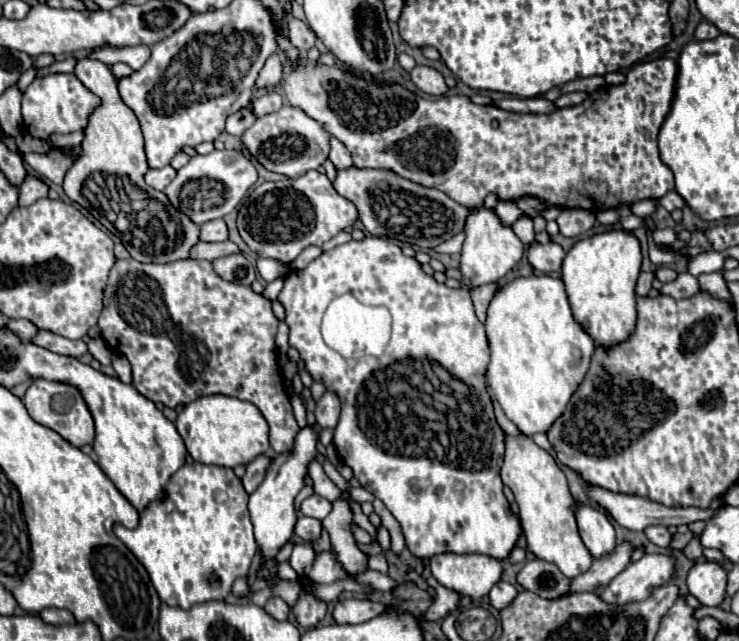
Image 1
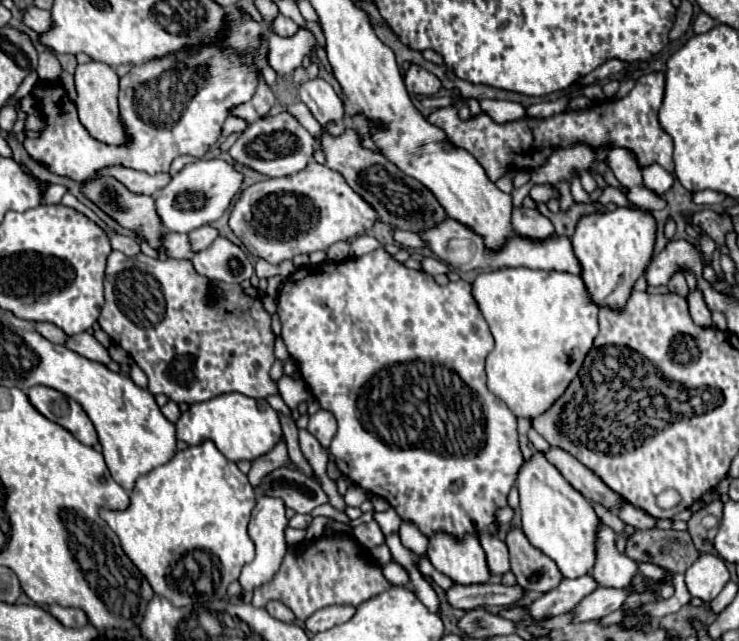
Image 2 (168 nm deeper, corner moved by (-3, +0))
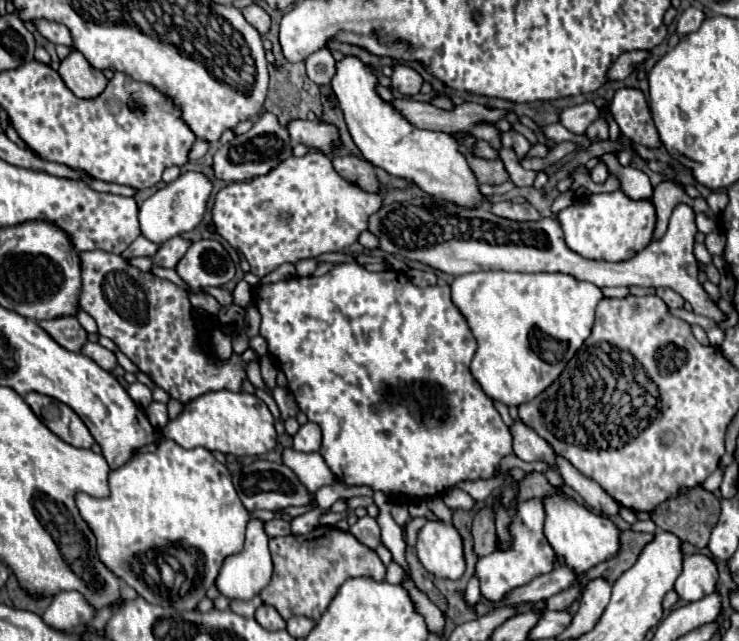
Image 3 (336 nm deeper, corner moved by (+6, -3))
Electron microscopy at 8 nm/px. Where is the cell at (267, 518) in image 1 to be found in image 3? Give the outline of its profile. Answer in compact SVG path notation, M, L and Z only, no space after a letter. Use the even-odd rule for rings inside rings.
M251 518L247 524L247 532L245 532L245 546L241 554L229 556L225 560L225 564L221 566L221 572L217 576L217 588L223 596L235 600L251 600L259 590L263 590L269 580L271 580L271 572L273 572L273 564L271 564L271 556L269 556L269 536L265 534L265 522L259 518Z

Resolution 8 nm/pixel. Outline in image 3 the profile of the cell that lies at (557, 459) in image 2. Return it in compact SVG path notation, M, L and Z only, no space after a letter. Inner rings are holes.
M515 420L511 434L513 434L513 452L517 458L525 462L545 462L553 470L557 470L555 450L541 436L537 436L531 428L521 424L521 420Z

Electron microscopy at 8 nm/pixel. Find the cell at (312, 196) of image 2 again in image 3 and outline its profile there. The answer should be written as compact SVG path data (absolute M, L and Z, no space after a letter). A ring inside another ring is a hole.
M309 152L303 158L287 158L267 176L249 182L233 182L219 190L213 206L213 222L235 250L251 264L251 272L265 276L277 266L323 252L339 252L351 246L369 226L369 214L381 208L381 196L369 194L343 180L327 156Z

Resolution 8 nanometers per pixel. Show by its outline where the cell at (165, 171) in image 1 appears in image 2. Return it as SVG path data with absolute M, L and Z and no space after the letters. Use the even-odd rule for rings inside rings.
M104 167L96 171L96 177L114 177L132 193L142 193L142 195L154 195L158 189L162 189L170 181L168 173L142 175L142 171L134 171L126 167Z

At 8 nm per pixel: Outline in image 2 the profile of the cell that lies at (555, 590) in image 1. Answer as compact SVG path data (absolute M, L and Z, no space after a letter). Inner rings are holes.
M512 527L508 531L506 545L510 551L510 567L518 579L518 585L526 591L546 593L564 579L556 563L540 549L532 547L520 527Z

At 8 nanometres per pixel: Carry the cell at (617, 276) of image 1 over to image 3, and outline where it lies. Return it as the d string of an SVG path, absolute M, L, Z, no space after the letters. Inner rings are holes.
M621 190L611 194L593 194L583 202L577 202L557 214L565 234L567 246L583 258L623 262L641 252L653 238L655 208L647 200L629 200Z

